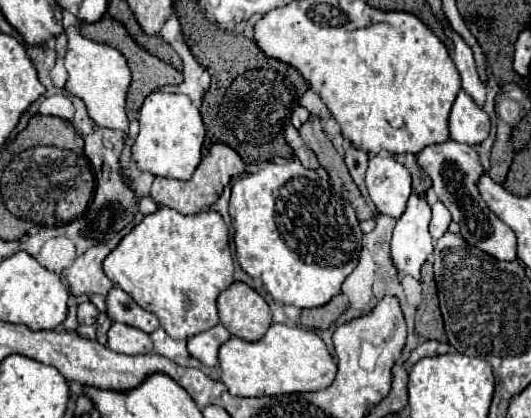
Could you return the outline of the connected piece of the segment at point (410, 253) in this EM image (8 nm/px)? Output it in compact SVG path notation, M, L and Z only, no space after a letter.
M415 193L409 197L405 213L397 219L391 239L391 261L399 275L411 275L419 281L419 269L433 251L433 239L427 231L431 209Z

